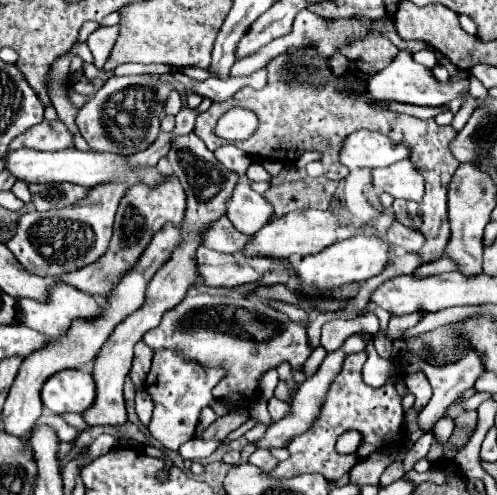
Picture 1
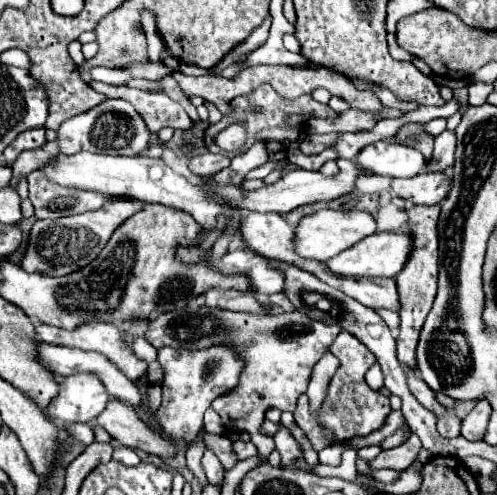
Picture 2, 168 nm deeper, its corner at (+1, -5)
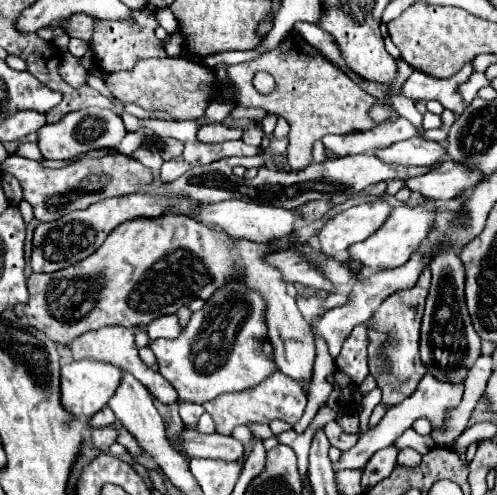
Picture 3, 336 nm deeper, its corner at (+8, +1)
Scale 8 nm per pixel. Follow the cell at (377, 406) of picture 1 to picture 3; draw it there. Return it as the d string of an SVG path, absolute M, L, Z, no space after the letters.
M358 324L350 336L344 340L344 346L336 358L336 366L340 372L350 376L354 384L362 382L368 374L368 328L366 324Z

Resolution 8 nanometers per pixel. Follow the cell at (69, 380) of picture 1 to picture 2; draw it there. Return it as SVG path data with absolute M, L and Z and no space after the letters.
M71 374L61 380L59 396L49 414L59 426L95 420L107 406L109 394L95 374Z

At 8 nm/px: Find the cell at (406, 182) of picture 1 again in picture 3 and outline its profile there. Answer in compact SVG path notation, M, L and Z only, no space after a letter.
M452 160L440 162L434 170L424 176L408 178L406 186L412 192L420 192L428 200L452 200L466 190L474 188L480 180L480 172L464 168Z

